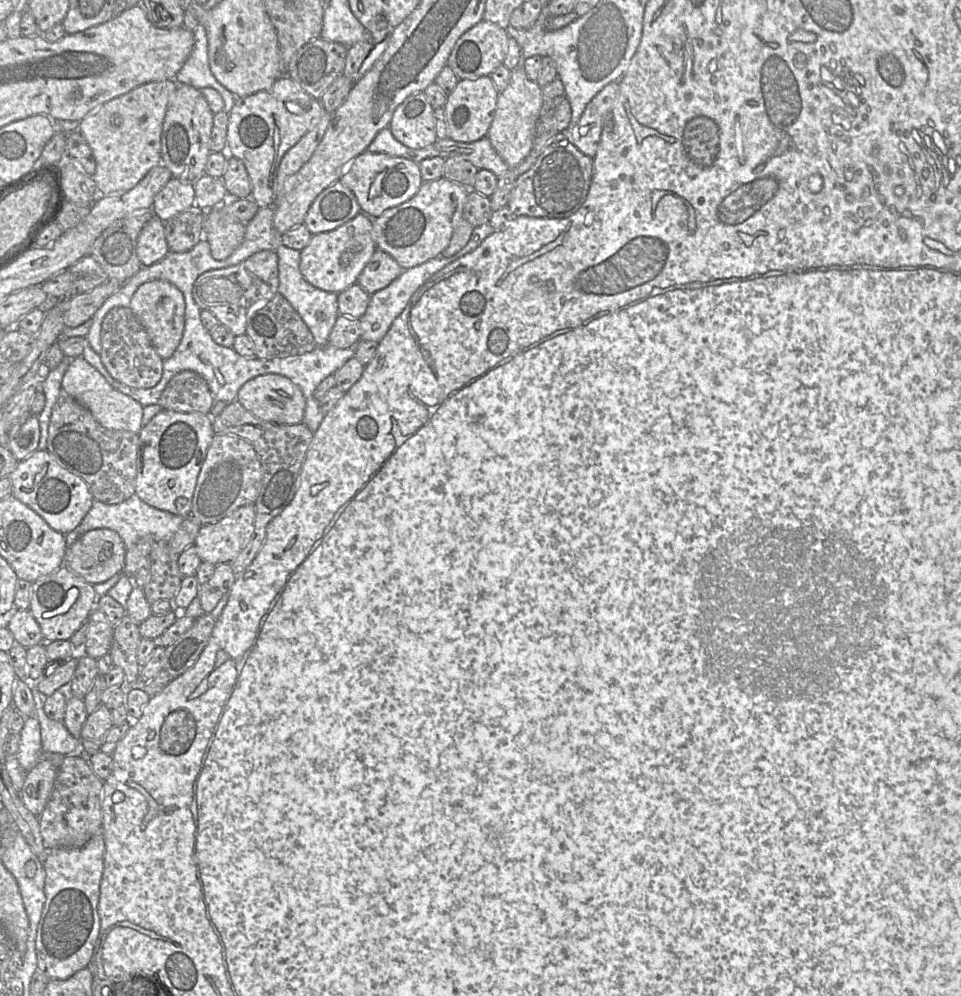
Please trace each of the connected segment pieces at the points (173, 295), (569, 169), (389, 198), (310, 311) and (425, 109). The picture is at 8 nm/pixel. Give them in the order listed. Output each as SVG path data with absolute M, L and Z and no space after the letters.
M151 280L136 290L130 308L147 331L159 356L163 360L169 359L176 351L184 333L185 300L182 292L166 280Z
M568 130L558 132L534 165L517 178L510 193L508 207L515 216L567 218L586 200L592 176L593 159L583 154L569 140Z
M364 151L347 167L339 179L355 194L362 212L372 219L379 217L385 210L398 206L411 199L419 191L423 179L419 163L401 156L387 153Z
M281 244L276 248L278 256L278 293L285 297L311 331L317 347L328 346L329 337L340 315L338 294L318 289L308 283L300 271L300 251Z
M423 91L414 93L397 106L389 128L394 137L413 149L422 149L437 139L434 107Z

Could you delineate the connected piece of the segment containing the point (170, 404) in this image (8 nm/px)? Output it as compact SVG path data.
M185 370L171 378L158 404L163 410L210 414L214 403L204 378L196 372Z

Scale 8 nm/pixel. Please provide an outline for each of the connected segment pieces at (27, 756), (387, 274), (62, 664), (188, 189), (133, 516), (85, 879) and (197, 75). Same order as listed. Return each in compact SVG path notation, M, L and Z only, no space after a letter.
M34 715L27 717L20 732L20 744L16 754L21 767L26 772L29 772L41 760L49 759L59 768L64 756L61 754L44 753L39 721Z
M377 248L356 283L372 295L387 287L403 271L404 268L389 253Z
M78 658L49 661L43 671L43 676L33 685L43 696L50 696L57 690L67 691L69 682L77 668Z
M171 177L155 195L152 211L162 221L167 221L195 205L195 202L194 183Z
M136 493L118 504L108 505L94 499L91 509L82 522L65 537L68 547L88 531L107 528L117 532L122 538L126 549L129 549L142 537L153 537L157 542L170 542L184 519L185 517L150 506L141 500Z
M103 834L93 836L84 846L80 848L53 848L48 849L47 855L43 862L45 870L45 904L42 910L41 918L37 927L36 936L36 955L37 967L43 972L49 980L65 980L76 972L86 968L91 961L95 945L100 932L100 917L99 917L99 899L100 888L104 871L104 855L105 855L105 840Z
M203 25L192 29L194 34L193 49L183 67L175 76L177 84L187 84L199 90L205 87L214 88L224 100L224 111L230 113L237 97L220 84L212 74L208 60L208 40Z

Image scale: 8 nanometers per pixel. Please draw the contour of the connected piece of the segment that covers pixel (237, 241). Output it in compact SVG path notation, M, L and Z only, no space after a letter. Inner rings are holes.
M221 207L206 213L205 238L210 244L211 254L216 260L225 260L242 244L247 223L238 222L224 213Z

